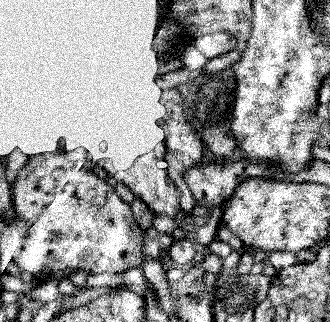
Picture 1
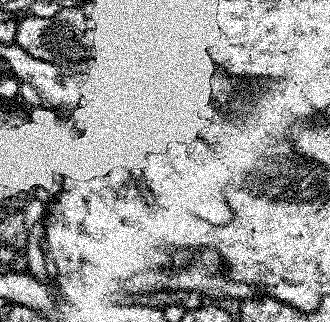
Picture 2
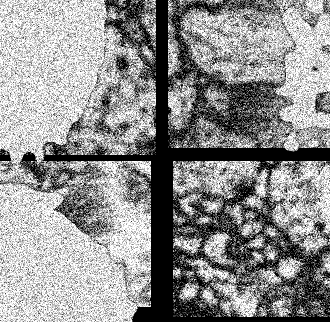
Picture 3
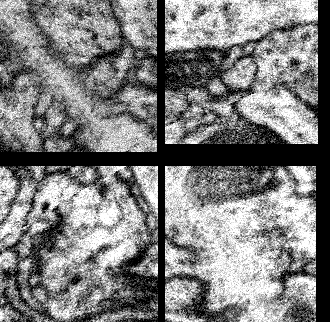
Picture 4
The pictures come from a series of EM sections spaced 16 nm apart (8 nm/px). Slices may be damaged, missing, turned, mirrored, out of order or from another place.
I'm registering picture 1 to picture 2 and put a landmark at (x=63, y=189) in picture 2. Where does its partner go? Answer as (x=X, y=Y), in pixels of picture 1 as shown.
(x=79, y=266)

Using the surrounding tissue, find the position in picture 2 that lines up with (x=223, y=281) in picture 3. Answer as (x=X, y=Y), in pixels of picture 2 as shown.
(x=41, y=75)

